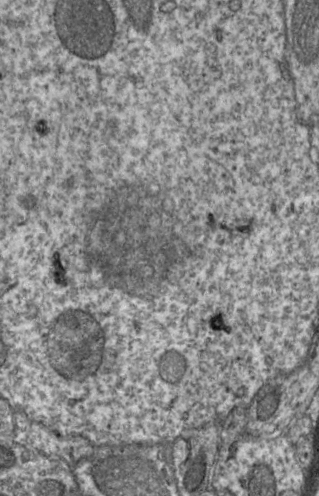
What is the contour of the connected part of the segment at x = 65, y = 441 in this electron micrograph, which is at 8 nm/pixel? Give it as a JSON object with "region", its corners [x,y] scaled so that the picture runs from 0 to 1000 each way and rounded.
{"region":[[[100,849],[82,893],[135,915],[166,925],[197,925],[223,944],[260,923],[279,923],[295,913],[295,897],[266,881],[251,877],[194,879],[154,865],[141,857]]]}

